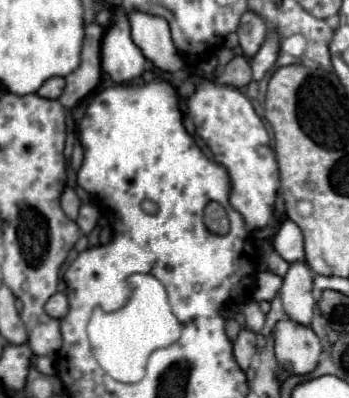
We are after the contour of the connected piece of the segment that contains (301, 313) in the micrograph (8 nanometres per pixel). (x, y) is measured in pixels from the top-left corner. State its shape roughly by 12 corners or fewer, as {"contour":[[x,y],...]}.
{"contour":[[295,261],[279,289],[283,311],[299,325],[315,313],[313,273]]}

